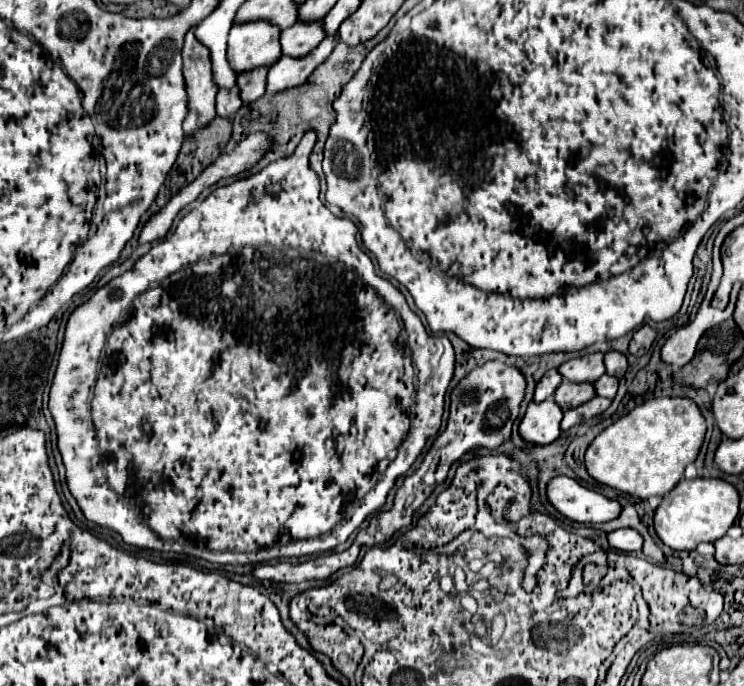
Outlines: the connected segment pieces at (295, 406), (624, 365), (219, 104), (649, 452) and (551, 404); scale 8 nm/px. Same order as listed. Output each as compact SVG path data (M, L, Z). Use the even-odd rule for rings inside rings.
M308 130L302 136L302 142L298 144L298 148L292 156L272 162L270 166L266 166L262 171L246 178L246 180L236 180L228 186L216 188L204 202L200 202L192 212L188 212L178 222L176 230L168 238L154 242L152 250L146 256L142 256L130 272L114 278L104 288L96 290L96 294L88 302L84 302L80 308L76 308L68 318L64 344L60 350L58 368L54 374L54 382L50 388L50 402L48 402L52 418L56 420L58 448L62 454L62 462L66 466L66 480L68 480L70 492L76 498L78 506L82 508L84 516L90 522L112 528L114 532L118 532L124 538L124 542L128 542L132 546L184 552L184 554L204 558L208 562L218 562L218 564L260 564L260 562L266 562L272 558L324 554L328 550L334 550L338 546L338 542L346 540L346 538L338 538L338 536L346 536L346 532L342 532L342 530L346 530L346 526L348 526L348 536L350 536L364 522L364 518L368 514L372 514L374 510L378 510L386 502L386 494L394 486L396 478L402 476L414 464L414 460L418 458L418 454L422 452L422 448L426 444L426 438L434 436L440 430L440 420L442 420L442 412L444 412L444 394L446 394L448 384L454 374L452 344L446 336L438 338L438 336L430 336L424 332L420 318L408 308L402 292L396 286L392 286L388 280L382 280L374 272L372 260L356 242L358 228L350 220L336 218L322 204L318 176L308 166L308 156L310 156L314 144L316 144L316 132ZM342 262L350 268L356 268L360 272L360 276L354 270L346 268ZM122 310L126 310L124 318L120 320L120 326L116 326L116 330L112 330L114 324L118 322L118 316L122 314ZM106 340L108 340L106 358L102 360L104 364L100 368L100 382L96 382L98 380L98 360L100 360L102 344L106 344ZM304 376L314 376L314 378L308 378L310 390L306 390ZM94 386L96 386L96 390L94 390L92 412L90 412L88 400L92 396ZM250 392L254 392L254 396L256 396L254 400L250 398ZM96 436L98 436L98 444L100 444L100 460L102 460L102 466L106 472L102 468L98 468ZM108 482L112 482L112 486L116 486L116 492L114 490L102 492L102 484L104 484L104 488L110 488ZM328 530L336 530L336 538L332 538L332 536L328 536L326 540L320 538L320 534L328 534Z
M616 350L606 352L604 364L606 364L606 372L608 372L610 376L616 376L618 380L620 380L620 378L626 374L626 370L628 370L628 358L626 358L622 352L616 352Z
M232 86L228 90L220 90L220 94L216 96L216 114L230 118L234 116L234 112L242 106L242 98L240 98L240 88Z
M654 398L638 408L634 408L630 414L608 426L600 436L594 438L590 448L586 450L586 470L588 474L598 480L600 484L606 484L610 488L616 488L620 492L650 498L650 496L666 496L684 474L684 468L692 464L704 444L706 434L706 420L690 398Z
M554 398L532 402L520 422L520 436L526 442L534 442L540 446L552 444L560 436L560 422L562 408L554 402Z

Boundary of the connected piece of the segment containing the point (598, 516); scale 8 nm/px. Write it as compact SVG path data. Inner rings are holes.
M558 476L548 482L548 500L566 518L582 524L610 522L622 512L620 502L584 488L568 476Z

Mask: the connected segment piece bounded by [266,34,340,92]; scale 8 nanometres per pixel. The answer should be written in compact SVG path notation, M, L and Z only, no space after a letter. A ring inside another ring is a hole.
M332 34L324 38L310 54L302 58L282 56L278 62L272 64L266 80L266 92L280 92L292 86L300 86L308 80L308 76L332 54L340 34Z

